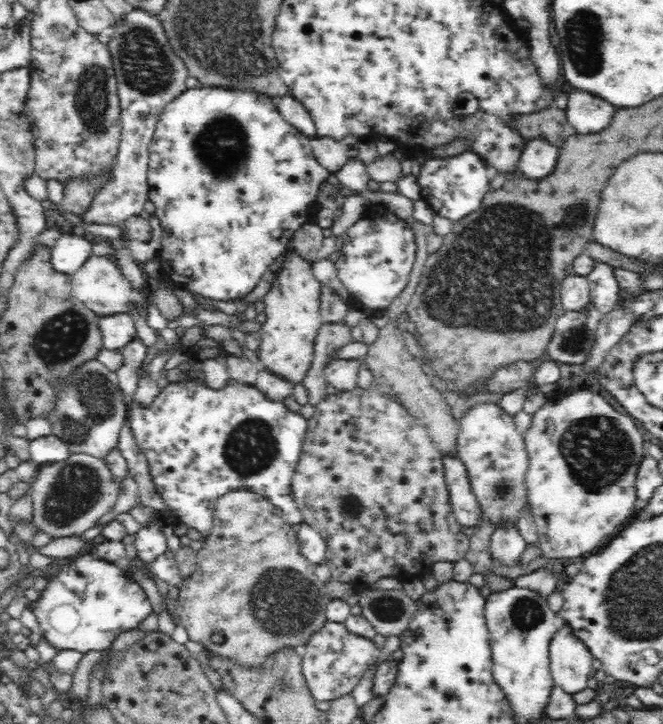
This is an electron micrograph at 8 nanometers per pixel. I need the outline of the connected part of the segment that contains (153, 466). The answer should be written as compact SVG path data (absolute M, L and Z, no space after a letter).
M233 379L226 380L224 388L220 388L220 390L213 390L203 381L182 381L179 383L169 383L166 388L162 388L150 408L142 408L139 404L134 402L132 410L127 414L128 417L130 417L130 427L132 427L132 431L134 431L138 439L138 445L140 445L140 448L144 451L144 455L146 455L149 464L149 473L152 481L154 481L154 485L156 485L156 491L162 495L164 503L168 505L167 514L175 517L176 520L184 521L188 527L194 528L200 532L202 537L208 536L212 531L214 510L218 497L230 491L240 489L266 497L271 504L274 505L278 516L284 522L296 526L303 521L302 513L300 509L298 509L291 491L291 478L294 476L295 466L298 464L301 452L303 451L302 443L307 432L308 421L302 414L299 414L298 411L292 412L283 401L272 400L272 398L269 398L254 385L245 385Z

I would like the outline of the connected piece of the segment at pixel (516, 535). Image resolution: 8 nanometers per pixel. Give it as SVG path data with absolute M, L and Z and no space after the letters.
M503 525L495 528L490 541L490 554L494 562L500 566L512 568L526 548L526 541L514 525Z

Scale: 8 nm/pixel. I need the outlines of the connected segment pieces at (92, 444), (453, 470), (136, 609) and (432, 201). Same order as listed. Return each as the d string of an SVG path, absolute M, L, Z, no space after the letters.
M91 358L72 367L67 375L52 382L56 400L45 419L51 424L52 435L62 440L70 453L88 453L103 459L110 449L117 446L118 433L126 416L117 372L110 371L97 358Z
M444 453L440 459L449 492L449 503L456 520L462 527L477 528L480 525L479 506L472 492L466 467L457 455Z
M91 554L61 563L59 571L49 575L40 598L27 609L36 630L48 644L57 649L82 651L82 654L108 650L119 634L137 628L151 610L146 592L123 563L95 559Z
M469 148L466 152L446 158L430 157L421 164L416 175L421 188L421 196L436 212L446 218L459 221L463 216L473 213L483 201L485 194L491 191L488 184L488 164L484 157Z

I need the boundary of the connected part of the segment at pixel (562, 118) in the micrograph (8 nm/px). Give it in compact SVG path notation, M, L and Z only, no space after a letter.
M555 105L530 114L515 114L509 120L511 126L526 141L531 138L544 137L558 148L570 135L574 127L567 121L565 110Z

